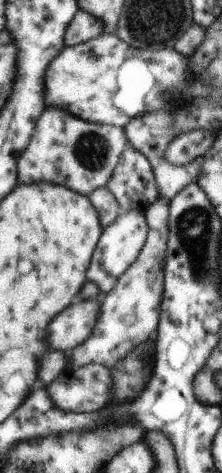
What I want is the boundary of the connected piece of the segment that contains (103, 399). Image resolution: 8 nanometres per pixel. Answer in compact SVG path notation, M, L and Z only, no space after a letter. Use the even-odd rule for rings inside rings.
M97 362L68 367L49 385L43 385L51 401L64 412L96 412L110 400L112 380L108 368Z

